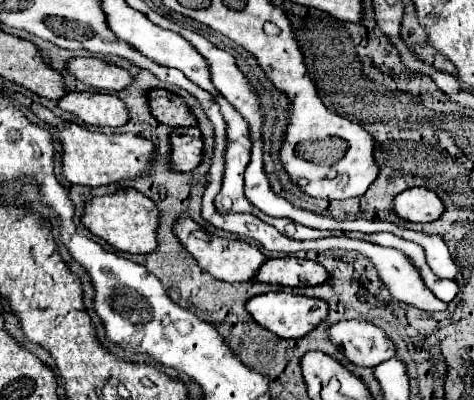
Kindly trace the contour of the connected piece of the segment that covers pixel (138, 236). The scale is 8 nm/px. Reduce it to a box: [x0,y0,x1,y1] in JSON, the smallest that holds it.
[83,189,159,253]

